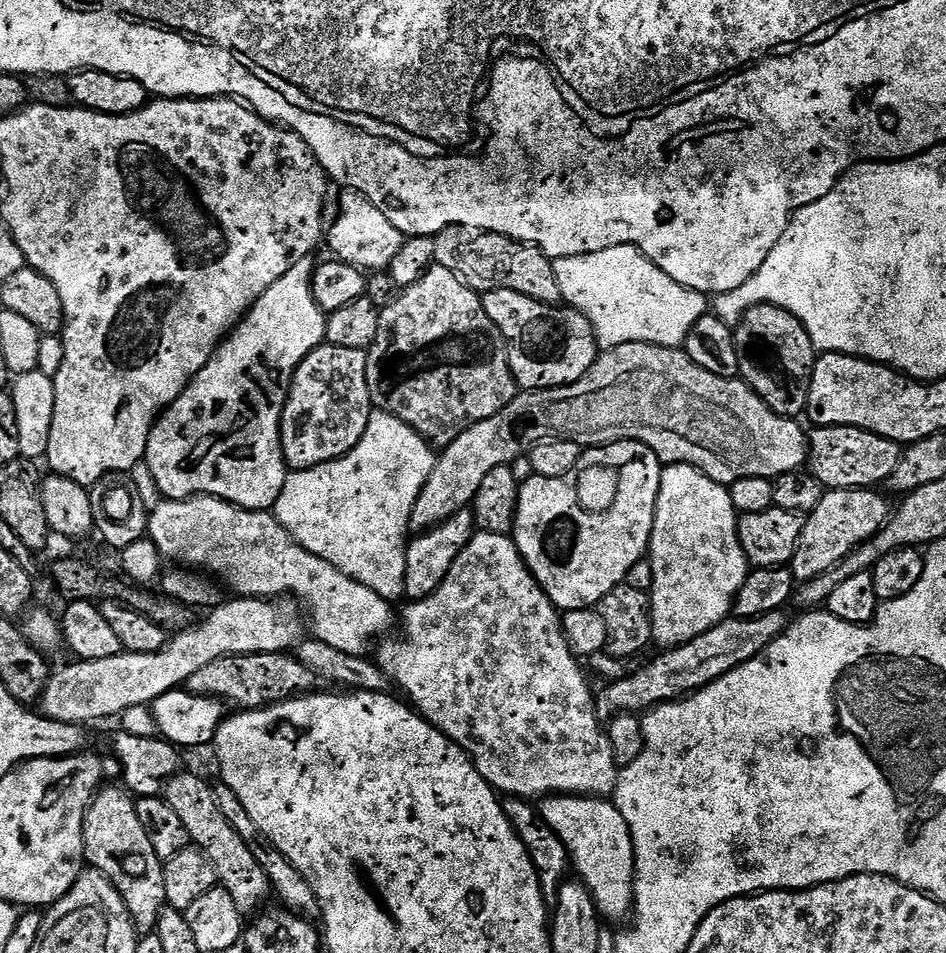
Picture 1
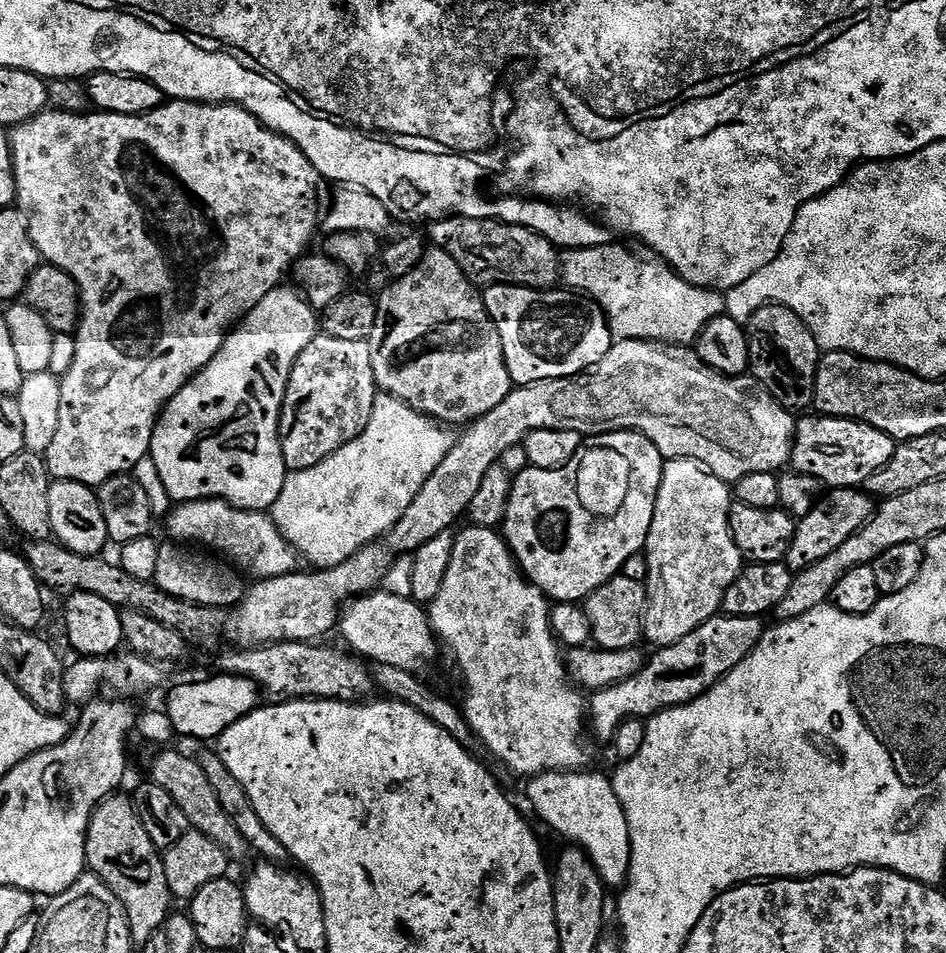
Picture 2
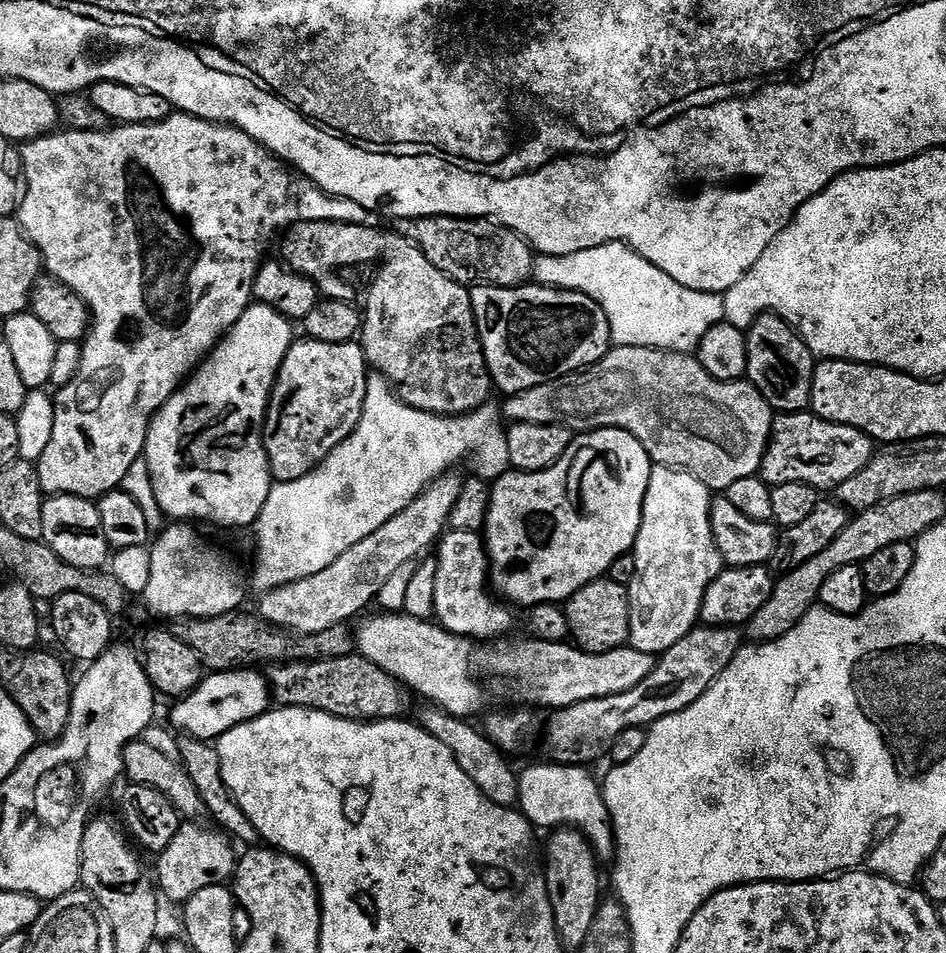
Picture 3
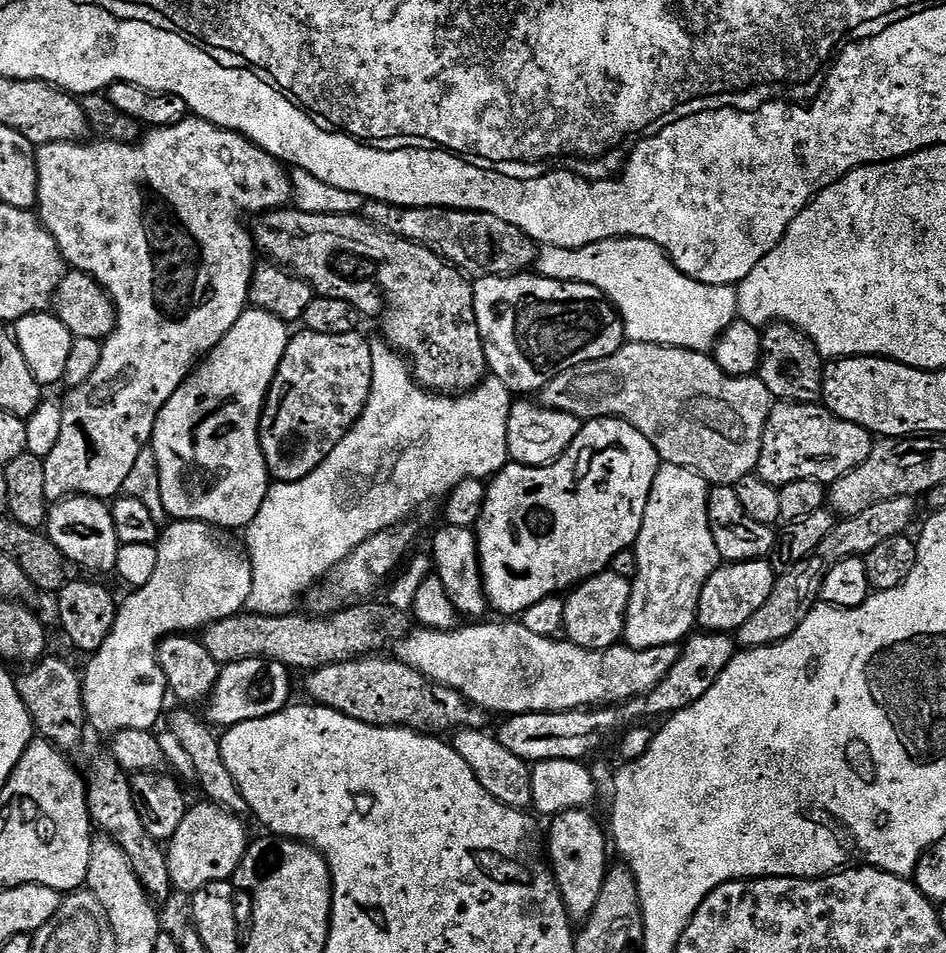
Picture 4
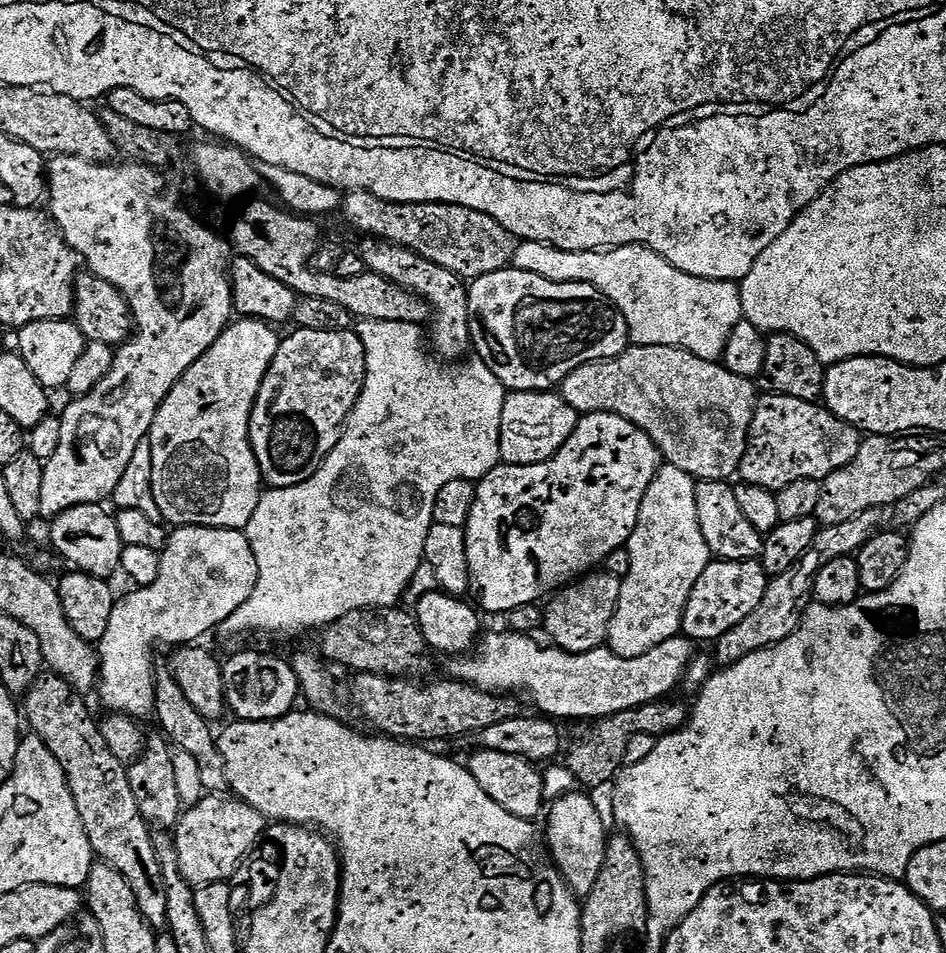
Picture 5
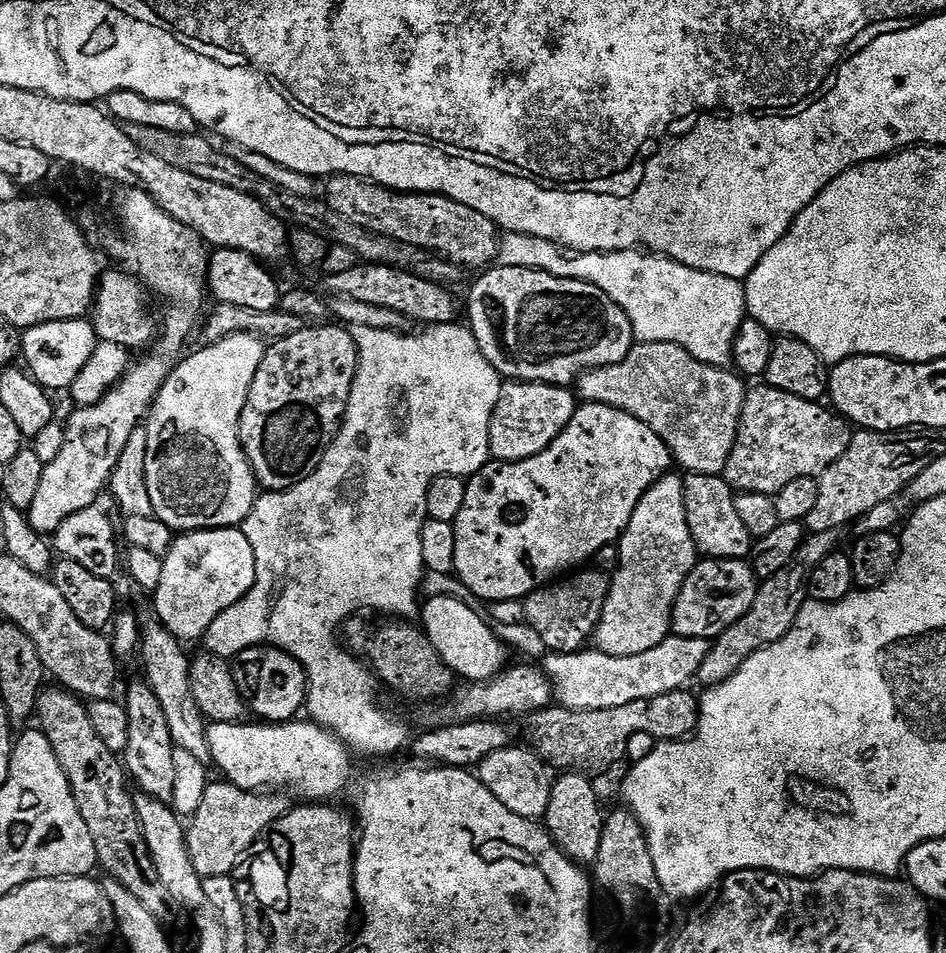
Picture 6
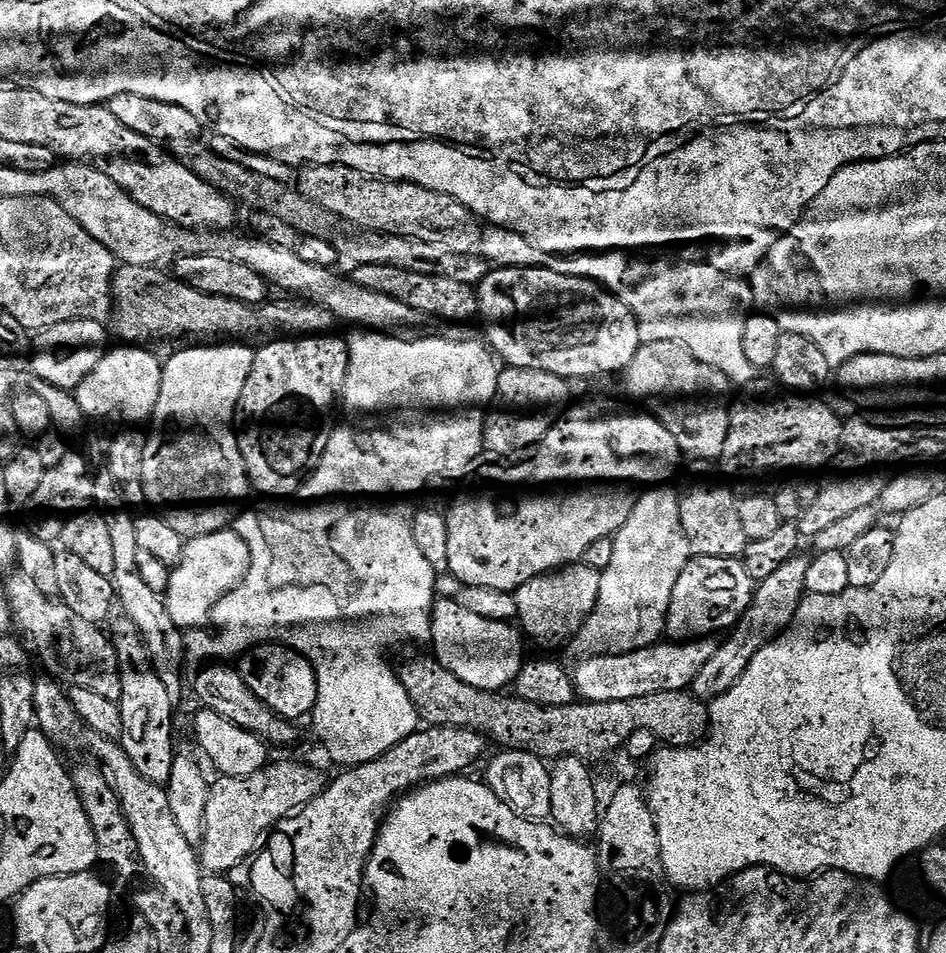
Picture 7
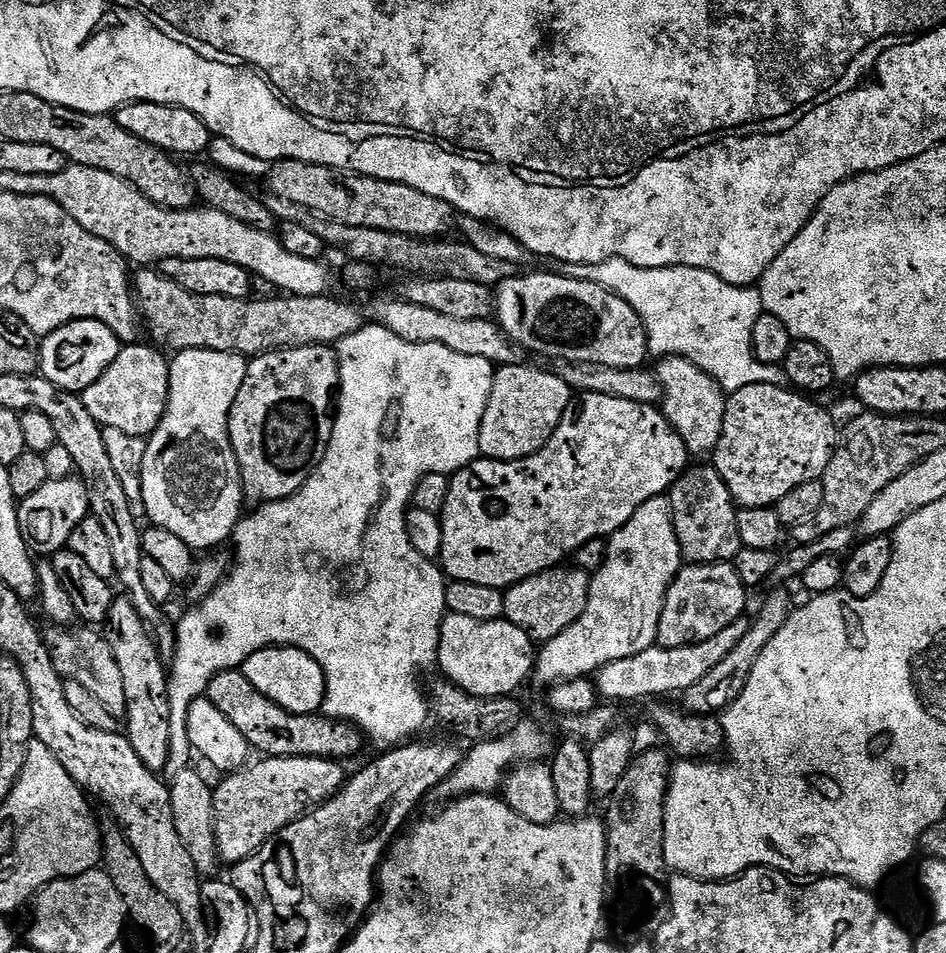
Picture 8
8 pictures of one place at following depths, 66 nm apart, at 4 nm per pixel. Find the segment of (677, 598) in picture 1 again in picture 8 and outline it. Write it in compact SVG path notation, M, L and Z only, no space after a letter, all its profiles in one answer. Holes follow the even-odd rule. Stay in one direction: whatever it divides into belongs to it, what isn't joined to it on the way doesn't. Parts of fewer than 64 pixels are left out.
M667 495L655 496L642 506L638 506L630 522L626 522L612 533L607 543L608 560L602 565L600 571L592 576L588 605L582 618L578 618L574 626L568 626L562 634L547 641L539 649L534 676L545 686L559 684L561 680L591 677L610 662L636 656L657 643L656 635L662 618L662 608L666 602L666 594L682 567L680 543L674 530L672 503L668 501Z

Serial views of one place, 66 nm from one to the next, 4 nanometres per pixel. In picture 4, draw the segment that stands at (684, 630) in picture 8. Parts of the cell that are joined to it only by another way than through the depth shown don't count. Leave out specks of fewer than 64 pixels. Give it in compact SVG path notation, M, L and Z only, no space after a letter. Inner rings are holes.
M767 559L725 563L714 574L710 574L702 586L696 607L697 625L705 632L735 633L742 622L746 622L754 610L759 610L766 598L770 598L770 590L774 590L777 575L777 569Z

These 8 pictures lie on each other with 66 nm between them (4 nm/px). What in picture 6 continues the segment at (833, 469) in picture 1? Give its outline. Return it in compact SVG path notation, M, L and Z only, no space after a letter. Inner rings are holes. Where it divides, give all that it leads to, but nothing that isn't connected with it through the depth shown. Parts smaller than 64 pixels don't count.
M767 386L756 388L753 392L751 389L744 397L744 417L740 419L739 439L723 470L724 479L737 493L761 492L767 496L775 496L782 490L782 486L794 482L794 478L819 478L832 463L838 462L846 454L854 433L849 421L833 414L827 407L824 409L824 406L814 400L786 394L786 390Z

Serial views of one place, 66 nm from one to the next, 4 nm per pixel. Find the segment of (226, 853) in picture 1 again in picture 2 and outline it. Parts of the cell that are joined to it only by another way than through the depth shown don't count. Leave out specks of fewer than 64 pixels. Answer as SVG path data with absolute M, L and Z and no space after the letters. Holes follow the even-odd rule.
M160 750L152 760L151 783L162 786L174 798L174 802L184 811L189 825L195 831L206 834L219 846L222 851L235 854L235 852L249 851L248 843L238 834L238 826L222 810L222 802L218 802L218 794L214 794L214 786L210 786L210 778L206 778L206 770L202 770L199 759L183 756L180 752L168 752L172 750Z

